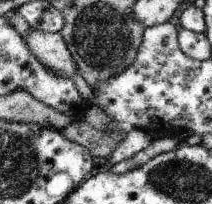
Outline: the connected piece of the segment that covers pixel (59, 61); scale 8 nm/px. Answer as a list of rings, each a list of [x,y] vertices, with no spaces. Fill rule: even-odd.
[[[32,29],[29,34],[21,36],[30,52],[43,67],[52,71],[57,77],[72,80],[78,73],[77,64],[74,62],[64,37],[58,33],[44,32]]]

